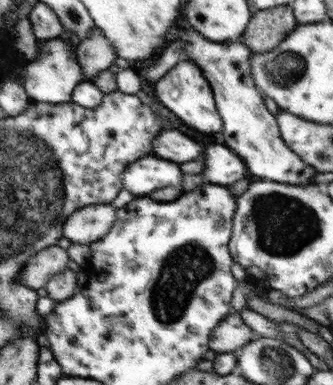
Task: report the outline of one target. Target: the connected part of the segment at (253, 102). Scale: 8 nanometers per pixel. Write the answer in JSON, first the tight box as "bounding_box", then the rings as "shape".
{"bounding_box":[171,21,316,186],"shape":[[[181,21],[179,27],[175,27],[174,35],[171,35],[171,40],[182,39],[184,43],[183,51],[185,59],[190,59],[197,64],[202,70],[202,75],[209,81],[210,87],[213,89],[214,103],[217,105],[218,114],[222,116],[223,131],[220,131],[223,137],[223,145],[229,147],[233,153],[245,164],[249,173],[260,180],[269,180],[275,183],[295,184],[298,186],[309,186],[312,183],[312,175],[316,174],[312,167],[307,167],[298,155],[291,152],[286,147],[285,141],[282,139],[281,133],[278,131],[277,120],[274,115],[266,108],[263,95],[259,93],[250,71],[249,57],[251,51],[240,44],[239,42],[224,41],[215,42],[203,37],[199,32],[189,27],[187,23]]]}

